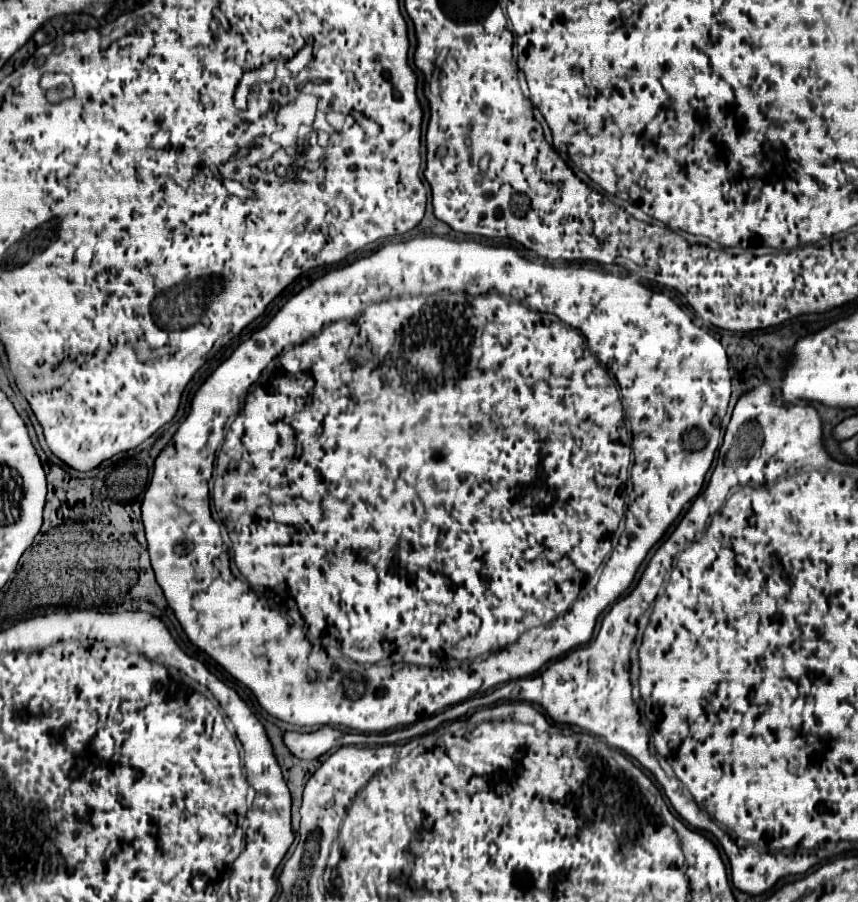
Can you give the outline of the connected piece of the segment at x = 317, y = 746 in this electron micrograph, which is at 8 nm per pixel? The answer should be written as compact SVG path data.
M319 728L317 732L285 732L283 734L283 744L291 752L291 756L299 760L317 760L319 756L327 754L331 748L339 748L345 742L345 732L335 730L335 728Z

